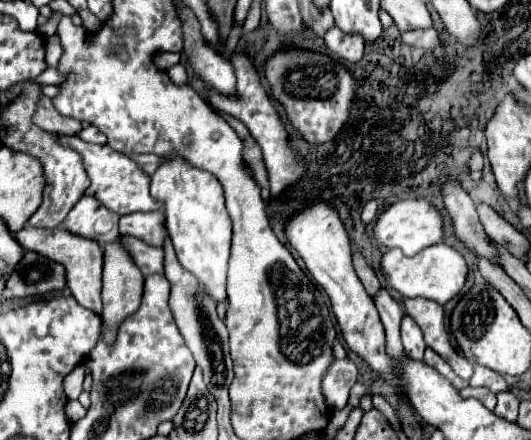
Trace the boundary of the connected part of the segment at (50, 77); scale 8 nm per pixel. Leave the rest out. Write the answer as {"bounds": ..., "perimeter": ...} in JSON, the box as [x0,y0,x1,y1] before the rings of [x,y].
{"bounds":[37,67,67,85],"perimeter":[[[49,67],[45,73],[41,73],[41,77],[37,79],[39,83],[43,85],[59,85],[59,83],[65,83],[67,81],[67,73],[59,73],[59,69],[55,67]]]}

